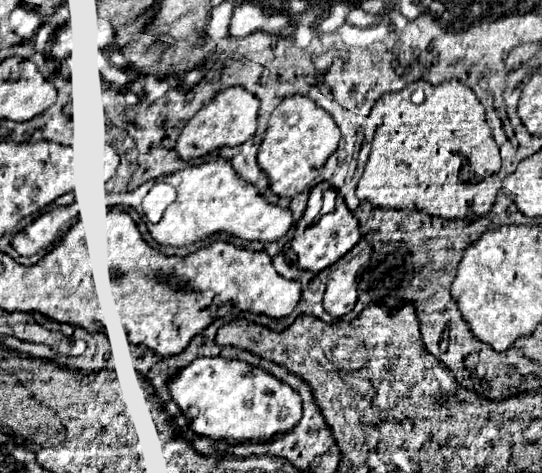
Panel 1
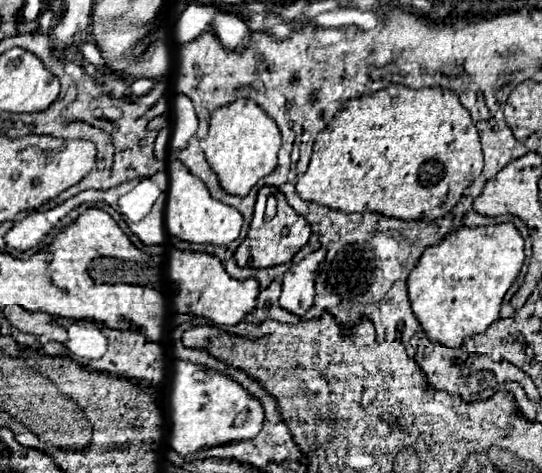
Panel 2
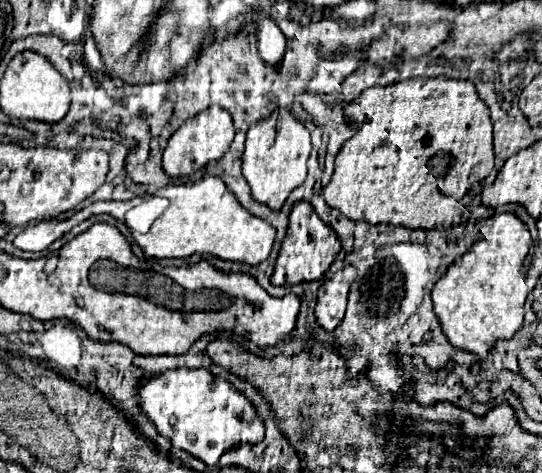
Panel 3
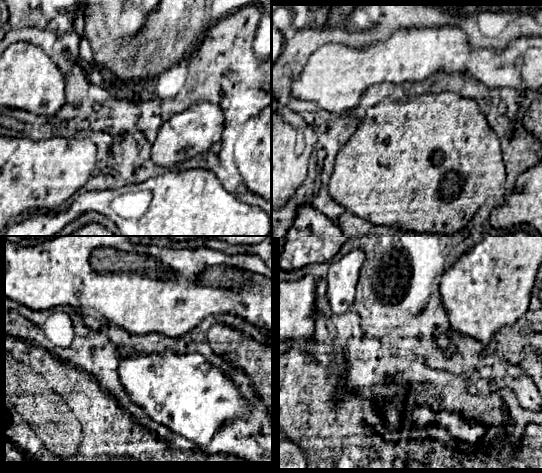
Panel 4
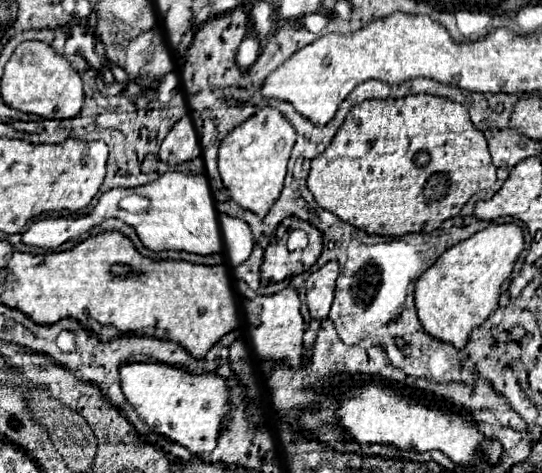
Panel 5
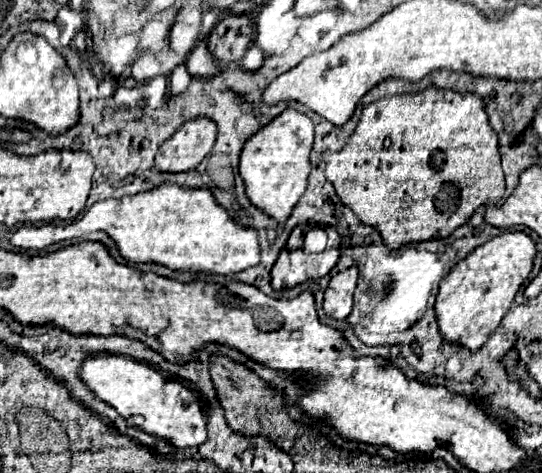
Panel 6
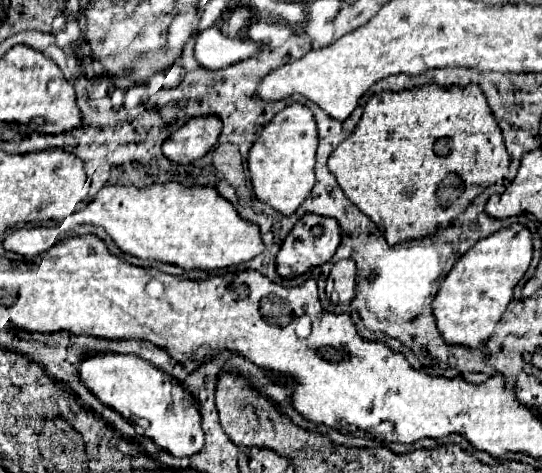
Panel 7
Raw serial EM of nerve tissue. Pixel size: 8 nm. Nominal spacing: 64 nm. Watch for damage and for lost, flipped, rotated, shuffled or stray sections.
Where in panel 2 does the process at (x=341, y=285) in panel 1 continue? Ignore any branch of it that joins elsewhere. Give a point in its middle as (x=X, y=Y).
(x=297, y=297)

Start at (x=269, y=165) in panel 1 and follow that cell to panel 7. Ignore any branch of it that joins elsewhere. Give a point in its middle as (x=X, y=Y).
(x=282, y=165)

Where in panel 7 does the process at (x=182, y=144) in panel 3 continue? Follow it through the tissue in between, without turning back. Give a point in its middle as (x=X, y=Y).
(x=189, y=145)

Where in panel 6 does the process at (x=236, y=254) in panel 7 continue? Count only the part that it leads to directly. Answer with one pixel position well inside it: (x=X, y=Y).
(x=169, y=225)

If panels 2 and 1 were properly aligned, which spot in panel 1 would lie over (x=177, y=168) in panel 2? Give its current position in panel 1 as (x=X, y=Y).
(x=225, y=169)

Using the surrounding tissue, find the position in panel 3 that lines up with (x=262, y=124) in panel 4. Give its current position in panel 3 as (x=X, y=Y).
(x=267, y=134)

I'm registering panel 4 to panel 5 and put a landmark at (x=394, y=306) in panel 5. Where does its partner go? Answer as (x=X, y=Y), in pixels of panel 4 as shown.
(x=419, y=304)

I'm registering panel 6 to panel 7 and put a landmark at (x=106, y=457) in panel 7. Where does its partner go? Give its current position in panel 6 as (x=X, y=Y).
(x=93, y=454)

